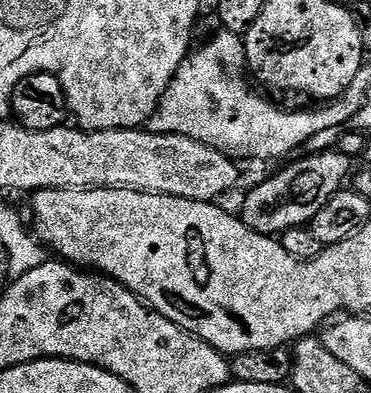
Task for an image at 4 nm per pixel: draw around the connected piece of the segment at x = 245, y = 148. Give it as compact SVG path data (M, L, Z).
M224 29L218 32L211 43L203 46L199 51L190 52L182 61L169 87L163 92L158 107L147 121L145 129L148 132L186 136L238 159L240 162L267 161L285 157L298 148L304 148L309 139L318 132L325 131L328 127L341 127L348 122L349 103L343 98L338 98L331 106L315 107L319 109L313 111L286 112L257 95L245 81L247 48L244 38L238 33Z

